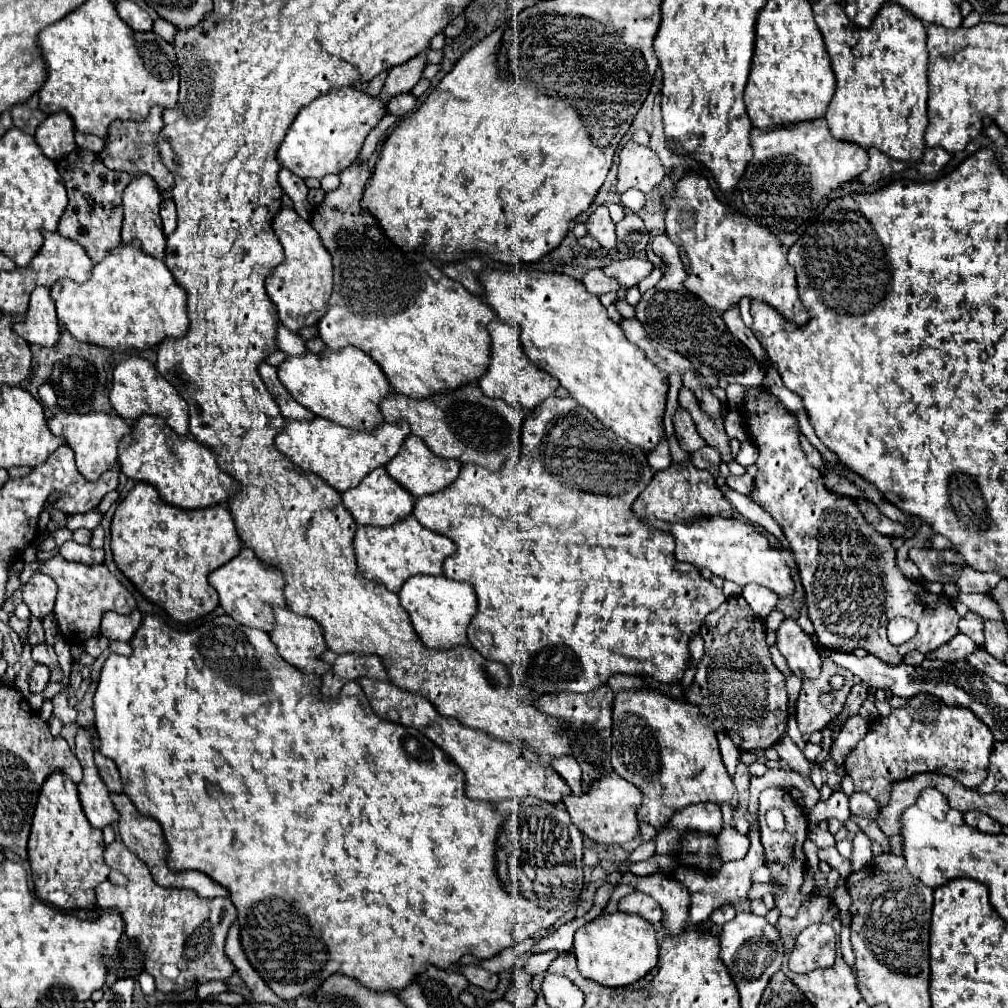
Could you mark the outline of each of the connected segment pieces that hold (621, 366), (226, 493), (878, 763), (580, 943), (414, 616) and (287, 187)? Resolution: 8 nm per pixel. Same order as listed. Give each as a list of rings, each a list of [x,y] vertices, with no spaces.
[[[519,269],[513,273],[481,273],[481,281],[487,289],[487,303],[495,309],[497,317],[521,327],[523,349],[533,365],[559,379],[559,383],[581,407],[589,409],[607,429],[613,429],[613,433],[631,445],[637,445],[645,453],[651,453],[657,447],[665,435],[663,417],[669,393],[667,373],[663,373],[651,359],[647,359],[647,355],[637,345],[627,341],[623,329],[607,315],[607,309],[601,305],[597,295],[591,295],[583,283],[567,275],[531,269]]]
[[[141,415],[135,421],[133,431],[121,439],[119,463],[129,479],[153,485],[165,503],[181,509],[205,509],[225,503],[241,487],[219,469],[211,449],[197,443],[191,435],[179,437],[157,415]]]
[[[919,693],[909,699],[909,705],[895,709],[889,717],[877,721],[869,729],[861,741],[863,747],[855,747],[847,755],[845,771],[853,779],[855,791],[871,795],[879,807],[885,807],[889,803],[891,783],[925,771],[937,771],[953,777],[967,789],[977,789],[987,777],[993,743],[989,727],[981,725],[969,709],[941,705],[937,697]]]
[[[615,911],[611,915],[601,915],[591,923],[583,925],[575,933],[573,951],[581,975],[603,987],[617,989],[643,979],[657,965],[659,945],[655,939],[655,929],[649,921],[641,919],[639,915]]]
[[[415,575],[403,583],[399,599],[427,649],[447,651],[451,647],[467,645],[467,627],[477,615],[477,597],[469,583],[451,581],[445,575]]]
[[[281,169],[279,173],[279,183],[283,187],[283,191],[291,197],[293,205],[295,205],[295,211],[303,217],[303,219],[311,219],[311,213],[307,211],[307,185],[301,177],[297,177],[295,173],[291,173],[289,169]]]

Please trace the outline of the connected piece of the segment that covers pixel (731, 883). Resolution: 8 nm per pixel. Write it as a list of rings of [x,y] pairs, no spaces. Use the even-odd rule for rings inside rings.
[[[751,831],[749,839],[751,839],[751,847],[749,847],[745,858],[725,863],[717,875],[707,877],[707,875],[701,875],[699,871],[693,871],[693,869],[681,869],[679,871],[681,881],[691,889],[691,923],[693,925],[709,919],[709,915],[723,905],[737,905],[741,901],[747,901],[747,893],[749,893],[749,887],[753,883],[752,873],[765,863],[763,845],[759,841],[759,831]]]

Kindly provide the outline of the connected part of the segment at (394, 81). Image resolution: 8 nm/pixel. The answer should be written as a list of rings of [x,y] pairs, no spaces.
[[[419,53],[417,57],[411,57],[405,65],[397,65],[393,69],[389,69],[389,77],[385,83],[385,89],[381,93],[381,101],[389,101],[391,97],[399,95],[399,93],[407,93],[411,91],[417,81],[423,75],[427,61],[425,61],[425,53]]]

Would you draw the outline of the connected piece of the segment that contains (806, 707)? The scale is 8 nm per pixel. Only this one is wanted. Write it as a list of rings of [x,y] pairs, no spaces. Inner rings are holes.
[[[825,660],[822,664],[822,672],[817,679],[803,681],[801,695],[797,699],[797,723],[801,733],[813,733],[827,727],[831,719],[843,709],[843,703],[853,687],[853,674],[842,667],[837,666],[831,660]],[[836,674],[844,674],[845,683],[841,689],[831,689],[829,679]],[[821,693],[832,693],[833,703],[823,707],[819,703]]]

